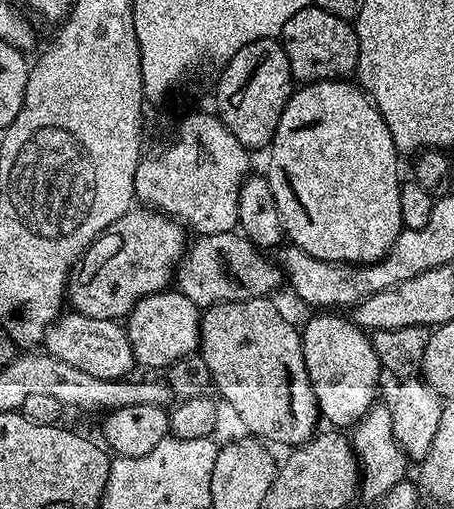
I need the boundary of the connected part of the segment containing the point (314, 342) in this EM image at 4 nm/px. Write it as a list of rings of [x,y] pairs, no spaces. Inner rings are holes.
[[[314,313],[301,328],[304,365],[318,401],[318,411],[331,428],[350,429],[375,406],[378,378],[384,372],[372,349],[370,335],[342,313]],[[346,427],[346,428],[342,428]]]

